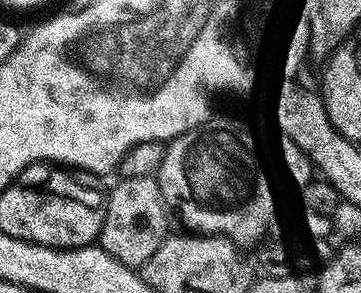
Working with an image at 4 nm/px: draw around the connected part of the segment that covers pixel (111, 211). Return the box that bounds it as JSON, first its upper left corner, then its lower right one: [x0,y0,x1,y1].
[97,174,168,267]

